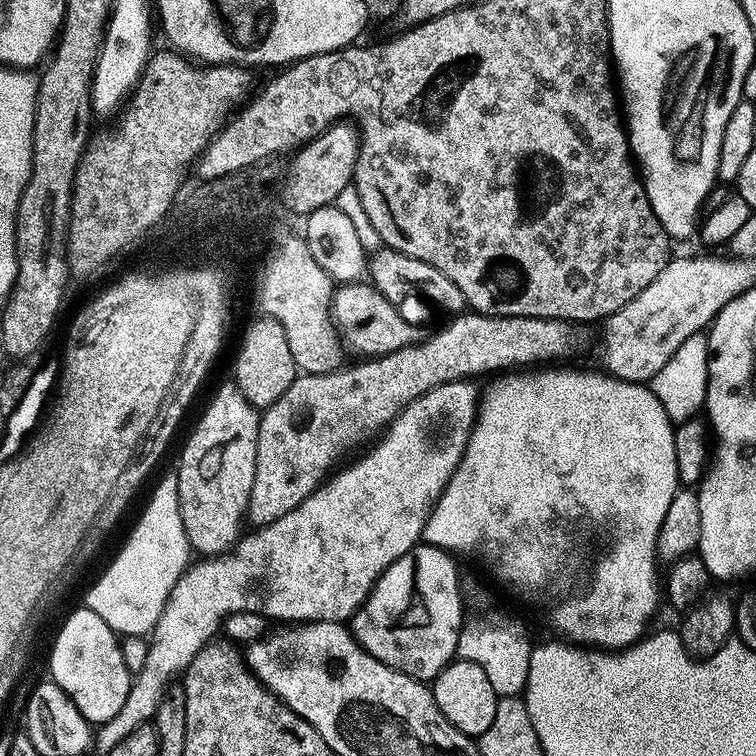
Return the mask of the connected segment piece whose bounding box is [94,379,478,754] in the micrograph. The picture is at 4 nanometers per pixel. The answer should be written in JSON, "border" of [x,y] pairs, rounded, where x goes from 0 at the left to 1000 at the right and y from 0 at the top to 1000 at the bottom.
{"border":[[[623,501],[602,503],[594,508],[581,508],[579,512],[571,513],[563,521],[558,521],[552,529],[544,529],[529,544],[528,550],[517,561],[512,562],[511,570],[501,578],[501,581],[504,579],[503,585],[495,593],[489,594],[472,614],[466,614],[462,619],[455,620],[451,618],[443,627],[435,628],[418,649],[411,651],[389,675],[373,680],[373,685],[340,697],[337,701],[333,701],[329,709],[327,706],[319,708],[306,729],[279,738],[261,739],[261,746],[258,742],[253,749],[245,751],[243,758],[235,765],[230,780],[222,787],[222,795],[217,799],[217,806],[209,817],[209,823],[201,829],[198,845],[194,848],[194,851],[197,849],[196,864],[190,868],[190,880],[187,881],[185,890],[181,888],[175,896],[172,918],[167,923],[167,929],[161,929],[161,939],[156,939],[156,944],[151,944],[151,950],[146,950],[139,958],[134,958],[126,964],[126,993],[130,992],[132,997],[139,997],[149,992],[151,987],[156,987],[156,981],[161,981],[169,971],[177,966],[183,966],[184,962],[194,959],[205,948],[209,934],[217,927],[218,921],[225,914],[225,906],[222,903],[226,902],[228,894],[234,893],[233,896],[237,896],[239,892],[247,889],[249,877],[259,869],[262,860],[267,860],[271,852],[276,851],[284,843],[280,841],[284,836],[290,837],[292,835],[296,820],[307,810],[333,808],[336,812],[347,813],[360,823],[361,820],[370,820],[365,823],[411,823],[414,820],[464,821],[471,808],[479,803],[481,795],[487,792],[487,787],[492,784],[492,778],[496,775],[499,765],[522,741],[541,734],[549,726],[550,721],[557,718],[561,708],[561,693],[565,692],[566,683],[570,681],[577,663],[581,661],[587,651],[587,646],[591,644],[599,627],[603,624],[603,618],[608,615],[608,607],[614,603],[624,566],[630,562],[632,513],[630,519],[630,513],[624,508],[628,507]]]}

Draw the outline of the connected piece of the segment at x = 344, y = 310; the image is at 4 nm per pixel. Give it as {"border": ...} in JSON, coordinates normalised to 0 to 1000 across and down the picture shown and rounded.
{"border":[[[455,373],[443,382],[437,417],[450,448],[481,474],[519,467],[552,451],[549,437],[529,415],[530,409],[519,402],[499,381],[487,373]]]}

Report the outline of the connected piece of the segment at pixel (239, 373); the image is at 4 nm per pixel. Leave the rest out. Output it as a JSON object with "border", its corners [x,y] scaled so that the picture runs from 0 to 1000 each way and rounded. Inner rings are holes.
{"border":[[[345,417],[323,439],[317,450],[317,467],[312,471],[312,499],[310,507],[317,513],[329,533],[340,542],[356,540],[389,505],[394,488],[389,479],[389,468],[384,468],[381,438],[370,430],[369,423],[358,418]]]}

